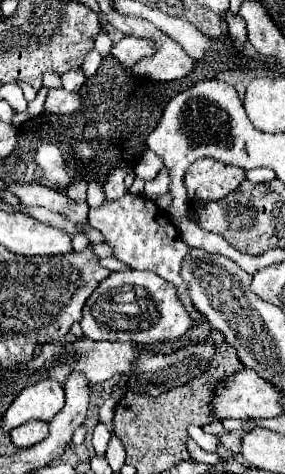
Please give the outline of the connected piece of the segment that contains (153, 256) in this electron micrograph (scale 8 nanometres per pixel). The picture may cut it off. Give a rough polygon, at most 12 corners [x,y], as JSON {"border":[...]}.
{"border":[[146,196],[90,210],[114,258],[176,286],[194,326],[206,320],[180,276],[190,248]]}

